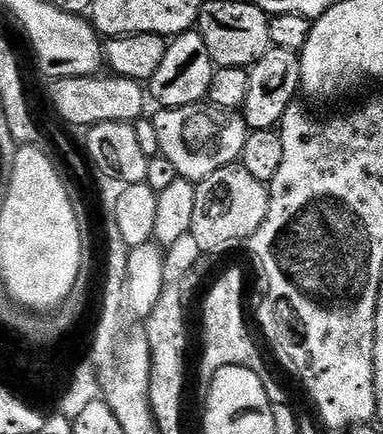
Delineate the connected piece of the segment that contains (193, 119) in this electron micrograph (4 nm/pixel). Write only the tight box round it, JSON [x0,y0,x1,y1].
[152,105,250,185]

